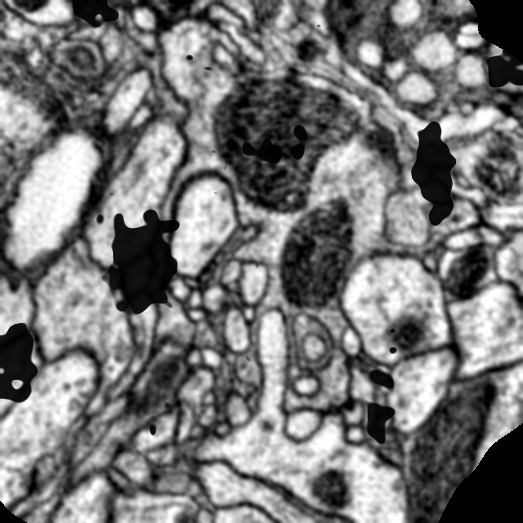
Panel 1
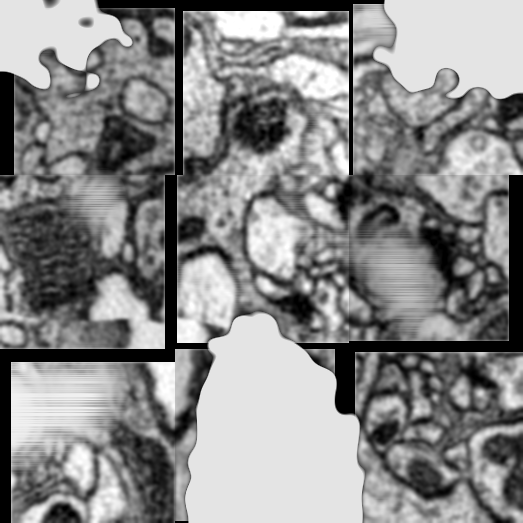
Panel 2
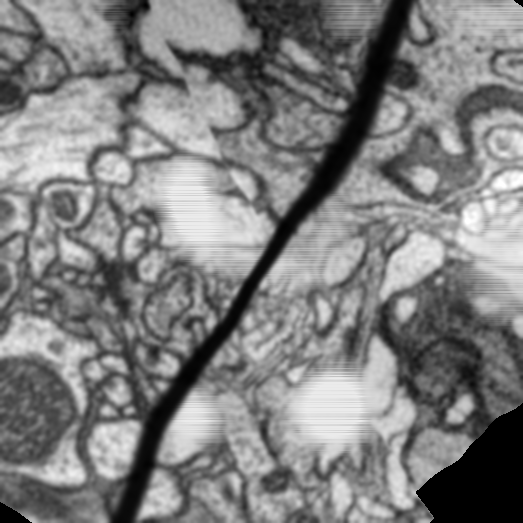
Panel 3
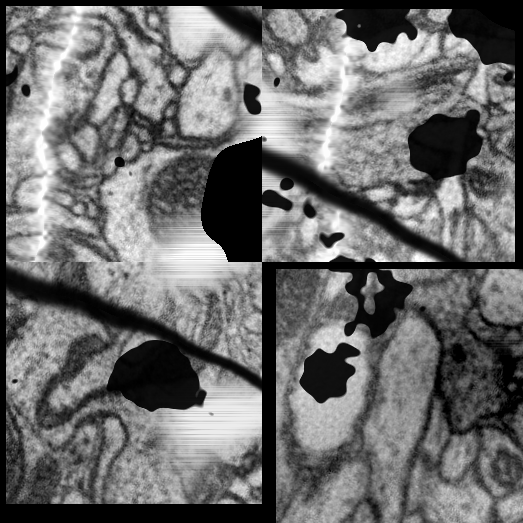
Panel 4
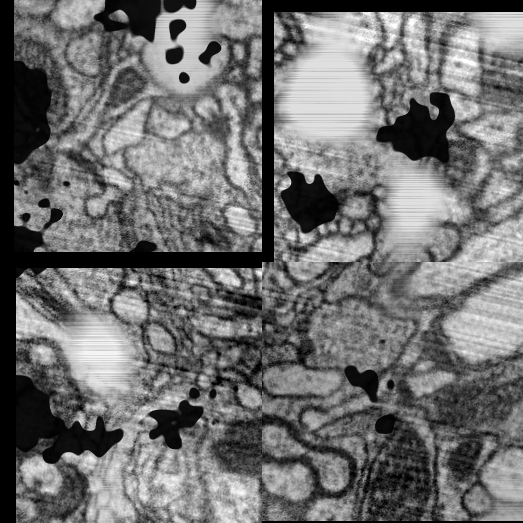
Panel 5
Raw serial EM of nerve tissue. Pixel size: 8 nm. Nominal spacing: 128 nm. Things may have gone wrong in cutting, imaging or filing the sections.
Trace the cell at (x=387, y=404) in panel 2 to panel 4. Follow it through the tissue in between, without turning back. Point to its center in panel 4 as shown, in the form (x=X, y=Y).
(x=503, y=466)

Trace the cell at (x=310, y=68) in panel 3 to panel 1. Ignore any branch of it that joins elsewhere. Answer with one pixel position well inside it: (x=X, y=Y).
(x=127, y=99)

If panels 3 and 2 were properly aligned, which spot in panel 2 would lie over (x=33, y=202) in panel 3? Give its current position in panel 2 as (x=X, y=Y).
(x=397, y=461)

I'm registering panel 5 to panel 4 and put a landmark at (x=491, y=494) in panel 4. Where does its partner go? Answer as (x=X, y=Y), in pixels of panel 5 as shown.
(x=474, y=150)

